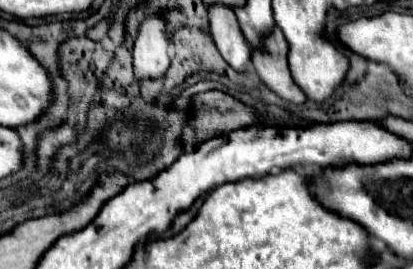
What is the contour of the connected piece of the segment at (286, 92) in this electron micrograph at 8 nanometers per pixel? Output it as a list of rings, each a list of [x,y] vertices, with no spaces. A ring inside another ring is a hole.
[[[279,27],[271,35],[267,35],[267,53],[253,51],[253,67],[261,81],[281,99],[303,105],[307,101],[305,93],[295,85],[289,67],[287,67],[287,41]]]

